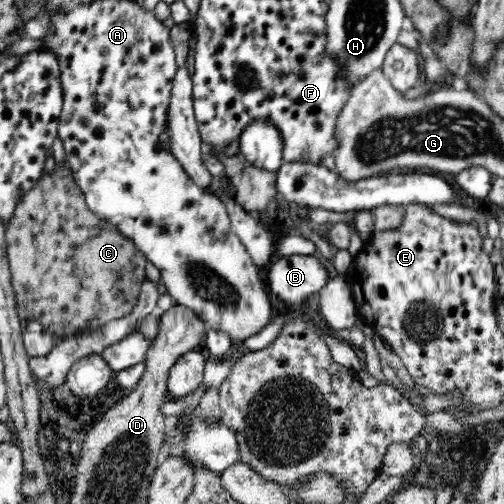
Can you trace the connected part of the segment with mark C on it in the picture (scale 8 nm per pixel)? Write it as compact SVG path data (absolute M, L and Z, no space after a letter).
M67 158L15 202L8 226L8 257L12 290L19 319L39 322L60 339L128 316L139 299L145 277L146 258L136 244L114 224L108 224L90 210L85 194L74 179Z

